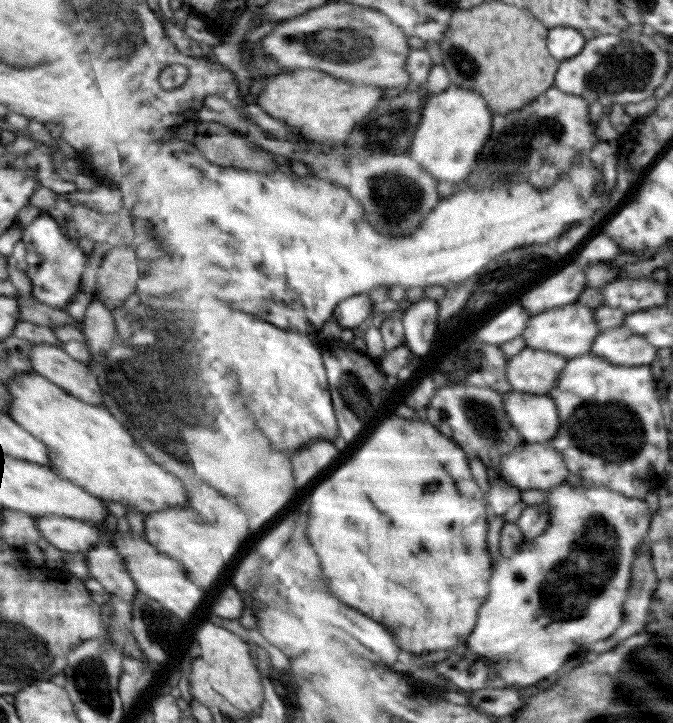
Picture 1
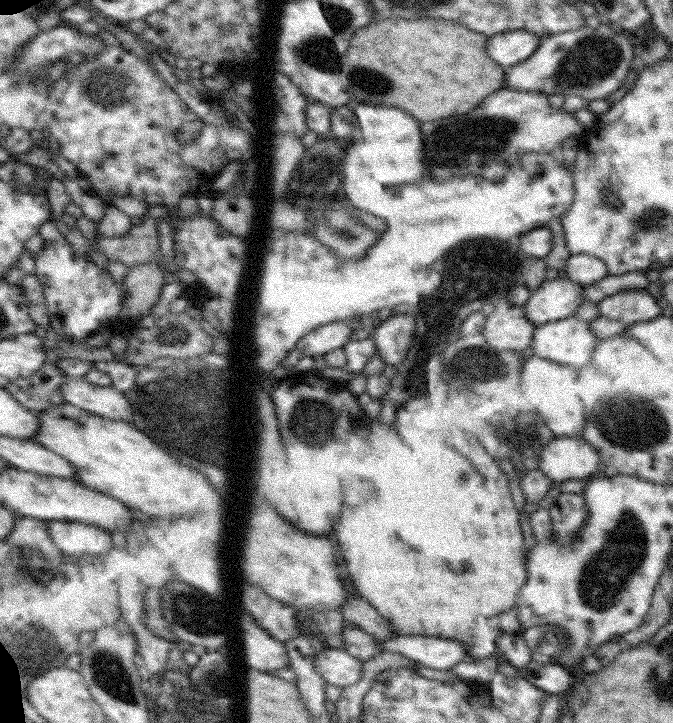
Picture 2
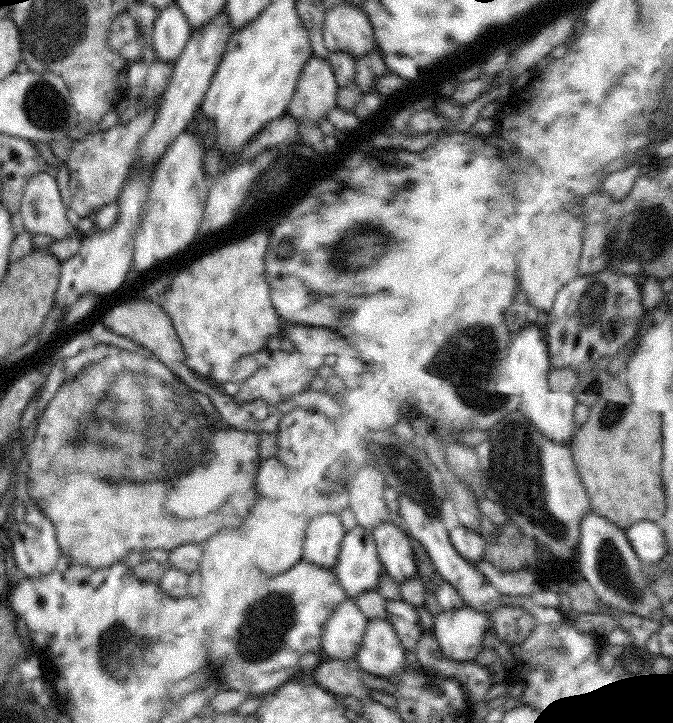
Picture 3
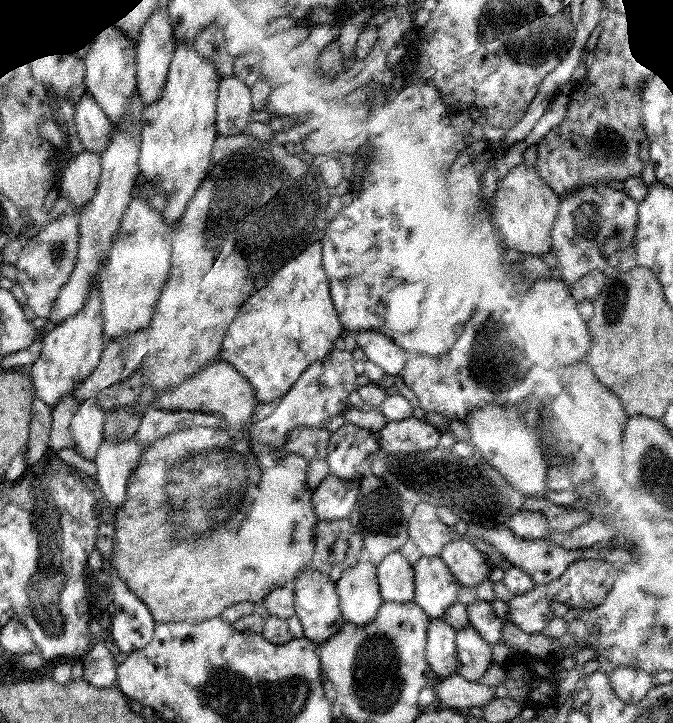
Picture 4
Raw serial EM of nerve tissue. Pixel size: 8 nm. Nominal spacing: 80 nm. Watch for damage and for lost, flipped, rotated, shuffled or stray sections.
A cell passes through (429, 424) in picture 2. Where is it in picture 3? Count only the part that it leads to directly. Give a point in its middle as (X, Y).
(274, 482)

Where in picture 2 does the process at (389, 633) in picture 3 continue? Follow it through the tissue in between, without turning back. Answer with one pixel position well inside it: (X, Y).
(662, 336)

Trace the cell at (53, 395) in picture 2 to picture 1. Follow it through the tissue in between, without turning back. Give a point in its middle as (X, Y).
(5, 359)

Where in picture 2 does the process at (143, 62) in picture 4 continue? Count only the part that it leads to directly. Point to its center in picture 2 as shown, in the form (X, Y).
(30, 457)

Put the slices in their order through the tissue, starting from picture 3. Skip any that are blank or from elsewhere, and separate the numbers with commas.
3, 4, 1, 2

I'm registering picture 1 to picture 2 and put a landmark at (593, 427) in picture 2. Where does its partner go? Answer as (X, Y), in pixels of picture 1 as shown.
(571, 433)

